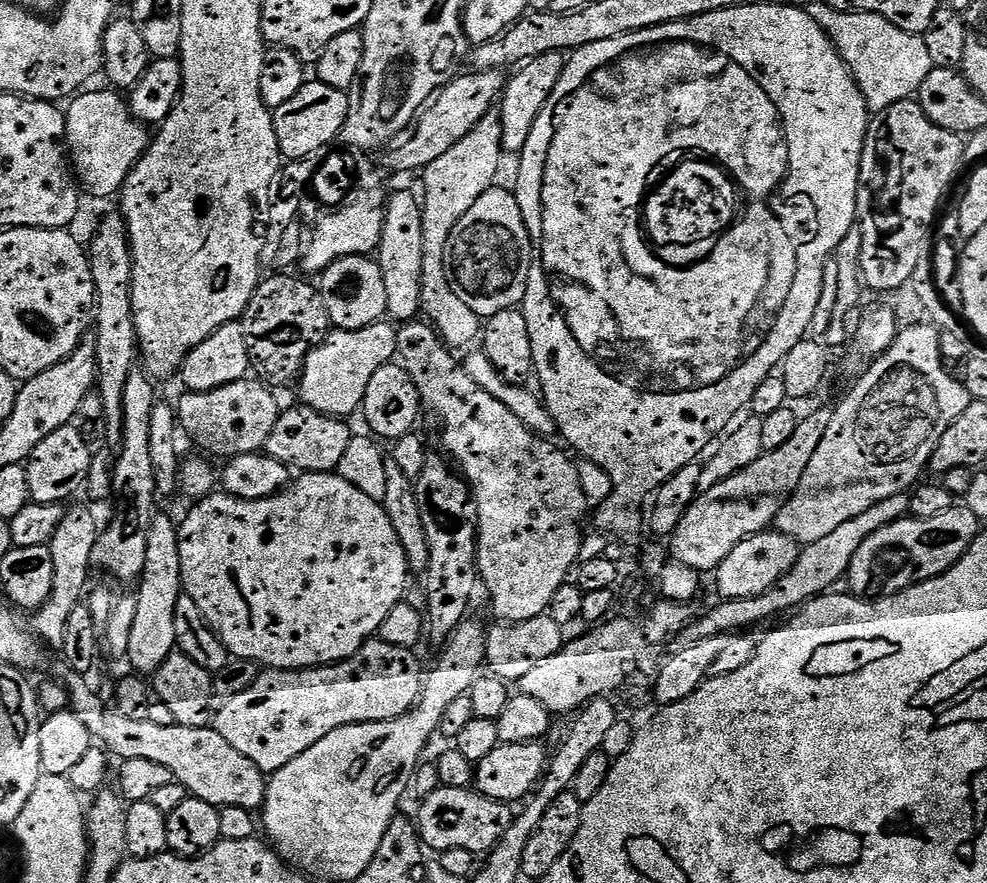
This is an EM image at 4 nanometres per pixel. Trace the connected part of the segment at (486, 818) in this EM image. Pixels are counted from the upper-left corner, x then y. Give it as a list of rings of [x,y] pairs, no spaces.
[[[439,787],[434,794],[423,797],[418,819],[421,841],[429,849],[437,848],[437,853],[446,850],[470,850],[477,854],[487,854],[499,844],[504,832],[514,822],[513,809],[501,800],[491,800],[467,787]]]

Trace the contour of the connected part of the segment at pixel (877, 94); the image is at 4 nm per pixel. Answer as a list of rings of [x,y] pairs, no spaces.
[[[827,2],[809,3],[806,11],[832,37],[873,113],[879,114],[898,102],[915,97],[922,82],[926,82],[926,74],[933,70],[930,50],[926,50],[923,35],[902,30],[878,14],[839,12]]]

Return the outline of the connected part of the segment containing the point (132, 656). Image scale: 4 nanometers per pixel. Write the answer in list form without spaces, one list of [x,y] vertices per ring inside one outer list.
[[[163,514],[152,522],[148,535],[146,566],[138,581],[140,590],[136,594],[134,627],[131,631],[127,659],[137,673],[154,674],[164,664],[166,658],[175,651],[176,612],[178,598],[183,595],[183,581],[180,578],[180,534],[177,521]]]

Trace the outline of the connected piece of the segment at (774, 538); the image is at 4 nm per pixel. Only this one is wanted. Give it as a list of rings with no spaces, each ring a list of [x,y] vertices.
[[[775,530],[759,532],[757,536],[738,542],[714,573],[720,596],[724,600],[748,599],[770,590],[796,565],[801,549],[797,540]]]

